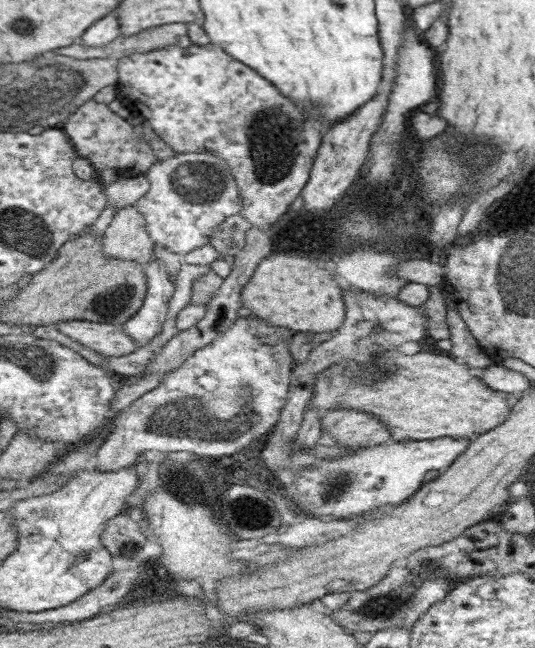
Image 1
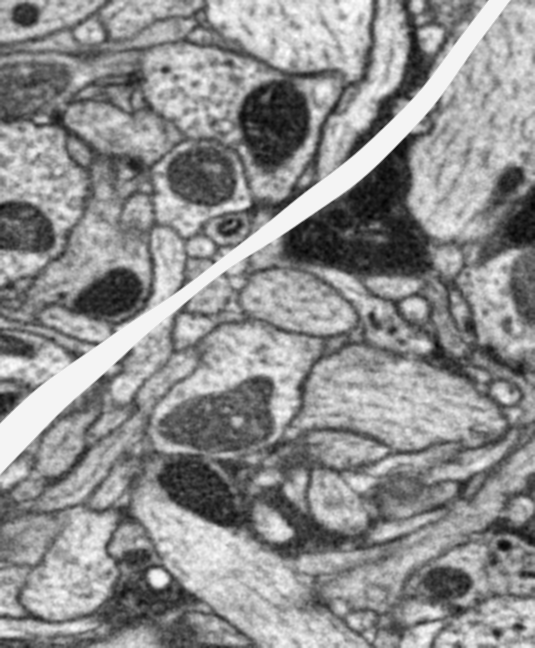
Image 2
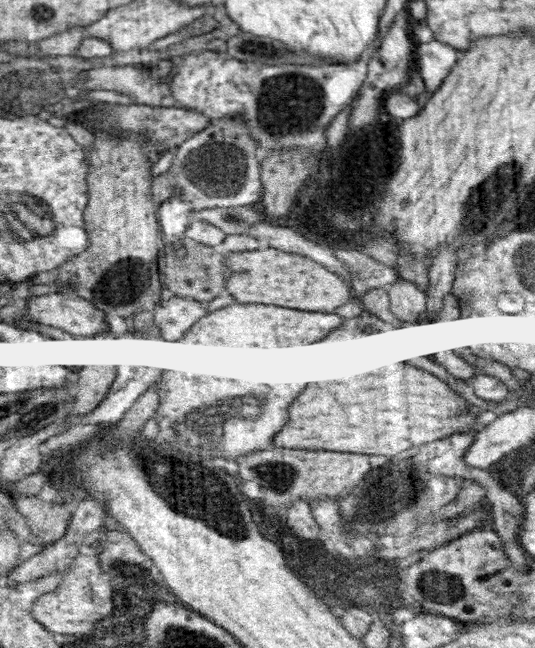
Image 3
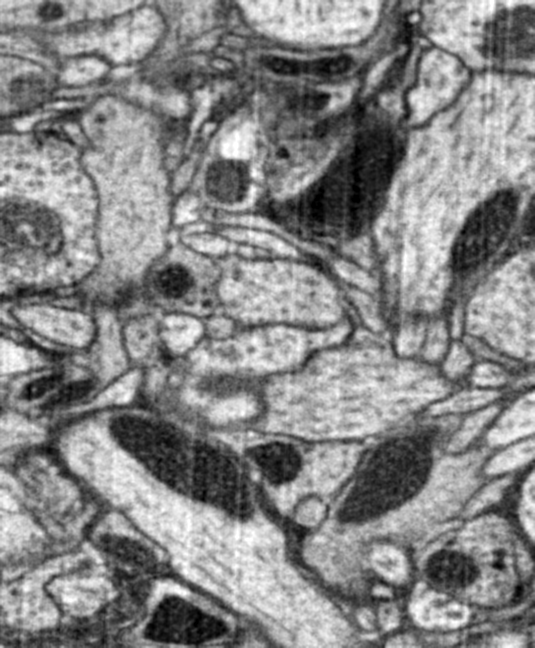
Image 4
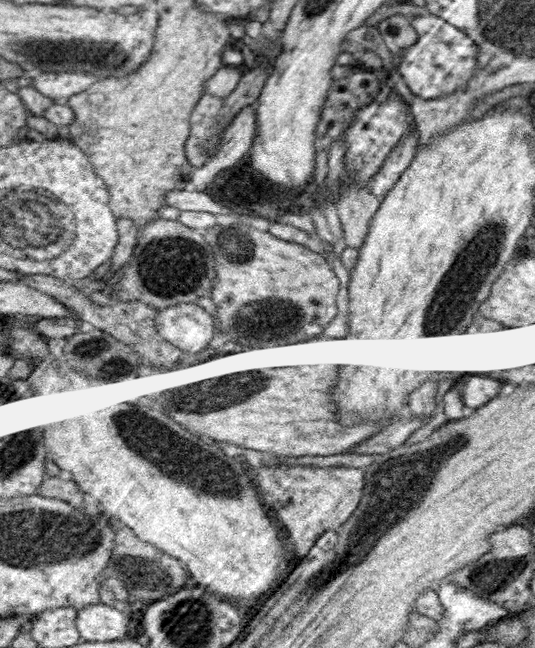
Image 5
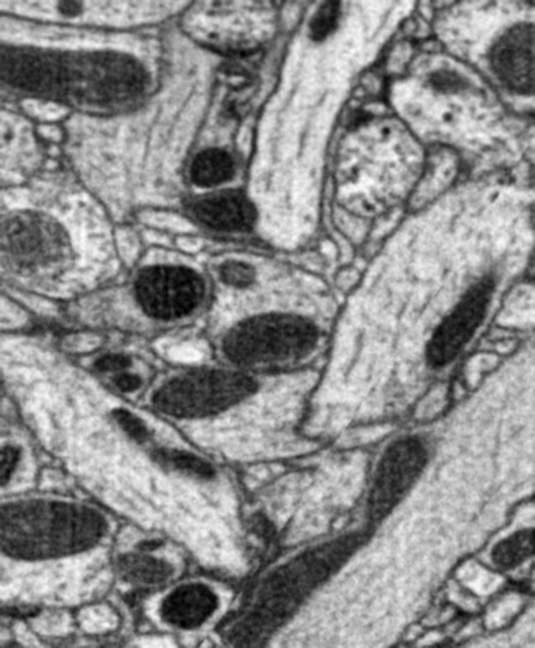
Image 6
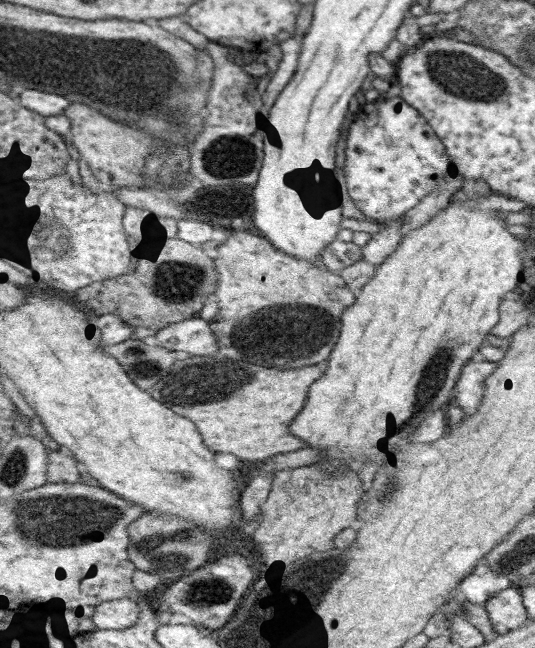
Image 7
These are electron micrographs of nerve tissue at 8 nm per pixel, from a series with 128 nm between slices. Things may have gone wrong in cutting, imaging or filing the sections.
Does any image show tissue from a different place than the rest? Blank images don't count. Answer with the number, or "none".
none

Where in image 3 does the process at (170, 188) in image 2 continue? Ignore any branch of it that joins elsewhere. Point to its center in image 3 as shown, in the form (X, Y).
(217, 169)

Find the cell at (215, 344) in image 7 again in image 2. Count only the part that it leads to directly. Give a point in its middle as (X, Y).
(190, 331)

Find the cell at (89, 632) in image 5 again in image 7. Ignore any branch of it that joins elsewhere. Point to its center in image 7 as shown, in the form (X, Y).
(123, 614)

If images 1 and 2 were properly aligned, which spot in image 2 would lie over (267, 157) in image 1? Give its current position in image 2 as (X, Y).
(261, 150)

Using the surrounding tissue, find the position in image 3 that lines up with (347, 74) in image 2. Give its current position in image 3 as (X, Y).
(354, 74)

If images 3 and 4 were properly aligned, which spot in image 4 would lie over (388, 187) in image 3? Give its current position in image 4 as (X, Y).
(388, 196)

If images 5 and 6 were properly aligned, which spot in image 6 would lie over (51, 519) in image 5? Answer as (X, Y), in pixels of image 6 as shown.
(42, 510)

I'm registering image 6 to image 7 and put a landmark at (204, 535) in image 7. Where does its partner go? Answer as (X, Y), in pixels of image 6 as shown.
(198, 544)

